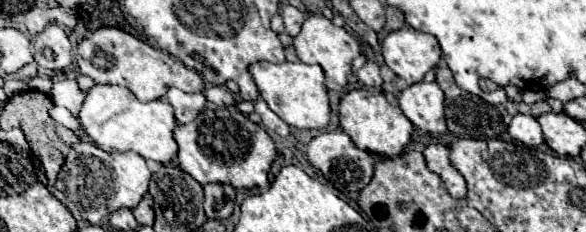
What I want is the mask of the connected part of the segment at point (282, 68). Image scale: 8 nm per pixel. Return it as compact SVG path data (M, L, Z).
M260 61L250 67L252 77L260 89L260 97L268 103L268 107L284 119L294 129L324 129L330 123L330 105L328 93L324 87L324 71L320 65L308 65L302 61L290 63L268 63Z

